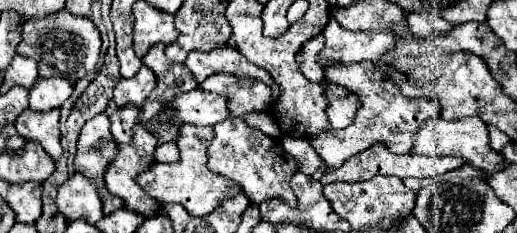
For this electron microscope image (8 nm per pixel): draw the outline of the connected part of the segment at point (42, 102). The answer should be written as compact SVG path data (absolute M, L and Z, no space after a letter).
M63 77L39 79L29 91L29 107L33 111L49 111L61 107L73 93L73 87Z

